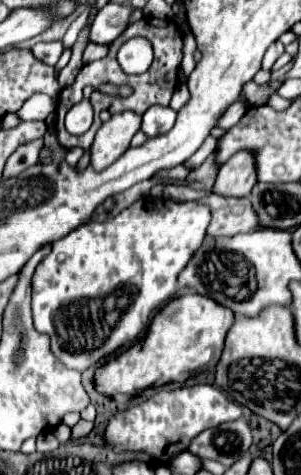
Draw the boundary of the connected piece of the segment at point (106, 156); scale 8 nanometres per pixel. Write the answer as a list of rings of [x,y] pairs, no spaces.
[[[133,112],[111,116],[111,120],[97,130],[95,142],[89,148],[93,170],[101,172],[111,166],[129,148],[129,142],[139,128],[141,118]]]

